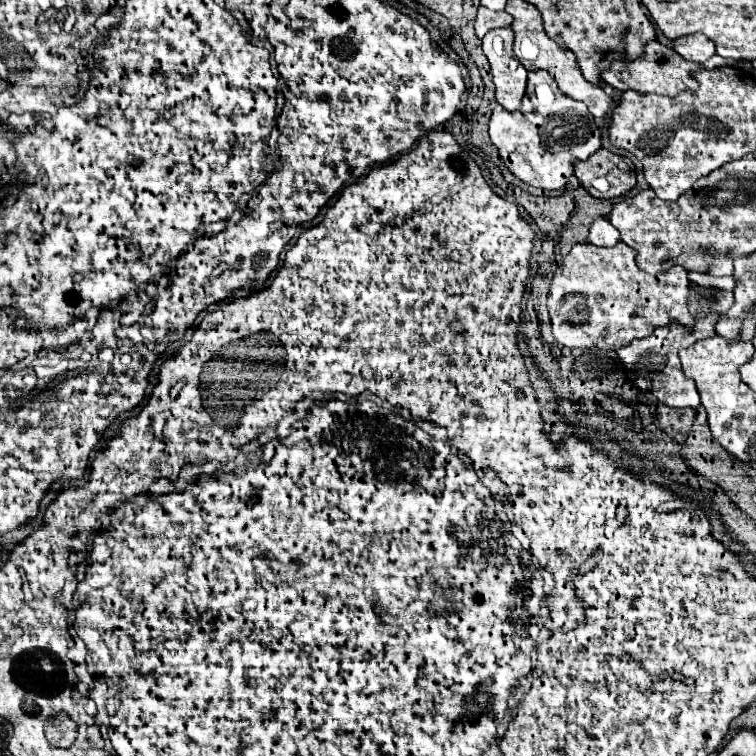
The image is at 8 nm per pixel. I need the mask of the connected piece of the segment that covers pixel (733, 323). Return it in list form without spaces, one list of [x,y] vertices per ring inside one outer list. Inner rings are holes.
[[[720,318],[715,326],[715,332],[728,340],[738,340],[741,326],[742,320]]]

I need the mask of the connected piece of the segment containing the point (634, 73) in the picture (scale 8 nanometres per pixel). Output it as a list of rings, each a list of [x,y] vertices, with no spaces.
[[[654,40],[652,44],[646,44],[644,54],[638,56],[636,60],[614,60],[606,72],[602,72],[602,82],[606,82],[608,86],[612,86],[618,92],[626,92],[626,90],[636,90],[642,94],[666,94],[666,96],[678,96],[682,90],[690,88],[694,90],[698,84],[696,80],[690,78],[692,70],[698,70],[700,66],[696,62],[688,62],[684,60],[674,48],[662,46],[658,40]]]

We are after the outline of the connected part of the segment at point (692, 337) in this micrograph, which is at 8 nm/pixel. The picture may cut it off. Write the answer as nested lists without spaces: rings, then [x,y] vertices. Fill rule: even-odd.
[[[714,316],[700,319],[696,322],[696,330],[692,334],[686,328],[680,328],[678,324],[670,324],[664,328],[656,328],[656,332],[648,338],[634,340],[626,348],[620,348],[616,354],[626,370],[628,380],[634,382],[634,386],[638,390],[654,394],[658,398],[658,402],[662,402],[670,408],[692,408],[694,412],[700,412],[700,396],[696,392],[694,382],[682,374],[678,348],[686,348],[686,346],[694,344],[696,340],[714,336],[714,324],[716,324]]]

